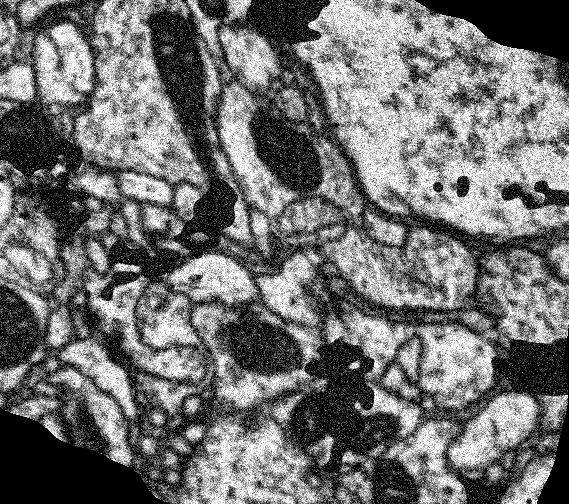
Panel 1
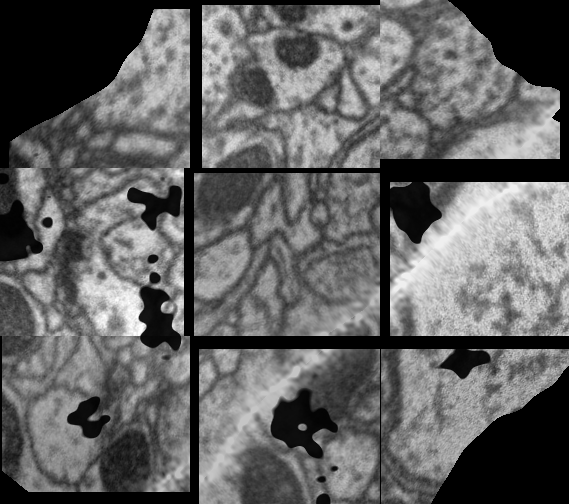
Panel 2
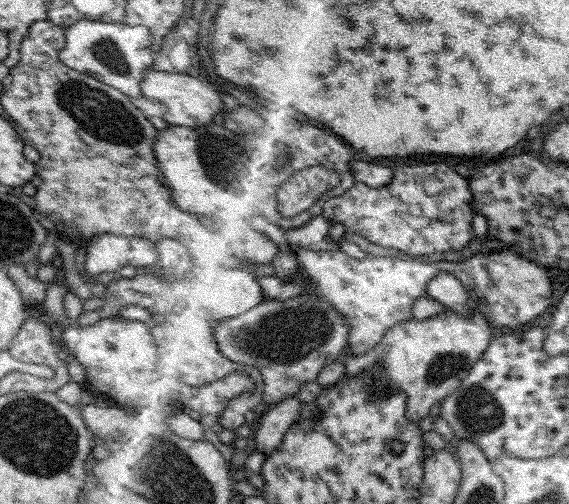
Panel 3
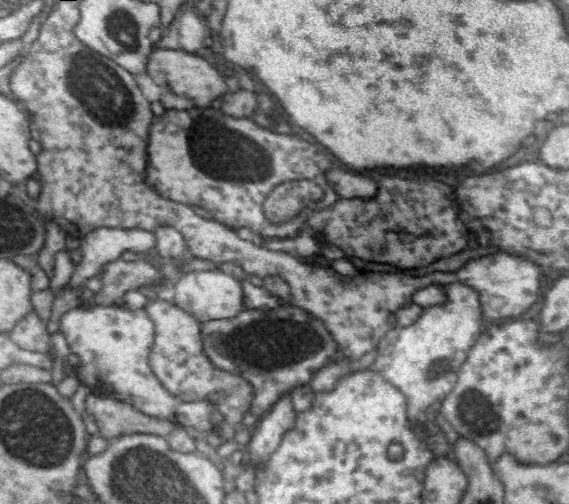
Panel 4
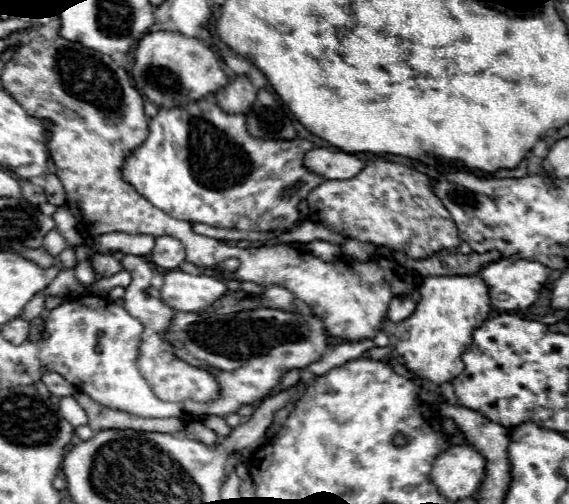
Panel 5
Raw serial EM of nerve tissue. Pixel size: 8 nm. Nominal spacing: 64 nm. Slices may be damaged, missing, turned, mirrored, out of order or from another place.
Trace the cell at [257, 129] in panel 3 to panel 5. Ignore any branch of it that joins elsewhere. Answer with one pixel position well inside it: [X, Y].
[240, 96]

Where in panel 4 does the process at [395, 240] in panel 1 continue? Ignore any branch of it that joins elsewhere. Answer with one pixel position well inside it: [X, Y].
[347, 185]

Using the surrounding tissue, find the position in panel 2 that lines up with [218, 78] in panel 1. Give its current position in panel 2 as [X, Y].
[301, 455]

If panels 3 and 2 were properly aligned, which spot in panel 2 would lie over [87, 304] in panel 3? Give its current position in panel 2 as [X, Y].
[137, 351]

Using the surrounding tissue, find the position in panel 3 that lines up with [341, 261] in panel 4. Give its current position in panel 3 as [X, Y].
[351, 242]

